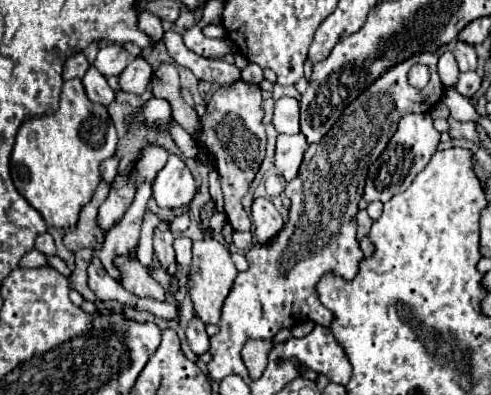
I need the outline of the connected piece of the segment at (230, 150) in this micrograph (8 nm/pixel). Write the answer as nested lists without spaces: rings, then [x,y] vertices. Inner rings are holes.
[[[242,79],[226,87],[222,85],[208,101],[206,113],[200,117],[198,145],[210,153],[212,163],[220,175],[224,211],[234,231],[250,231],[252,225],[248,213],[242,207],[242,197],[246,195],[250,183],[254,181],[266,153],[266,129],[262,117],[264,109],[260,89]]]

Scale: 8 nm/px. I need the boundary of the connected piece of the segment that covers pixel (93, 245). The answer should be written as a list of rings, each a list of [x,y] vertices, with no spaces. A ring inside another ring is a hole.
[[[102,181],[98,185],[98,189],[94,191],[94,197],[90,199],[90,203],[82,207],[76,227],[64,235],[66,249],[70,249],[72,253],[76,253],[76,251],[80,251],[84,247],[86,249],[96,249],[96,251],[102,249],[106,231],[98,225],[98,209],[104,203],[104,199],[108,197],[108,193],[110,193],[108,183]]]

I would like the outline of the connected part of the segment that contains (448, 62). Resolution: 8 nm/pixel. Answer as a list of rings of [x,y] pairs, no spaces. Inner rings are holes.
[[[450,51],[442,53],[440,55],[440,61],[438,61],[438,73],[440,73],[440,81],[444,83],[444,87],[454,87],[456,85],[456,79],[458,79],[458,65],[456,65],[456,59]]]

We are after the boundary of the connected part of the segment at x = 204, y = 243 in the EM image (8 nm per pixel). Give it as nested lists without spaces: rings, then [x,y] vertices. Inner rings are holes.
[[[204,237],[202,241],[194,241],[192,247],[192,263],[190,263],[190,273],[188,273],[188,295],[194,303],[194,311],[196,315],[208,325],[208,323],[218,323],[220,321],[220,313],[222,313],[222,305],[224,299],[228,297],[234,277],[236,277],[236,267],[230,259],[230,251],[218,243],[212,237]]]

